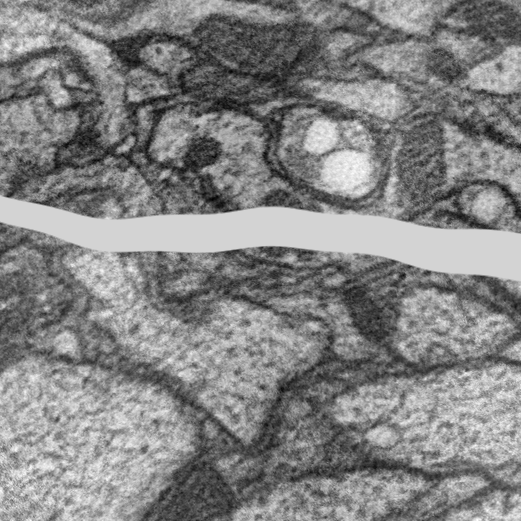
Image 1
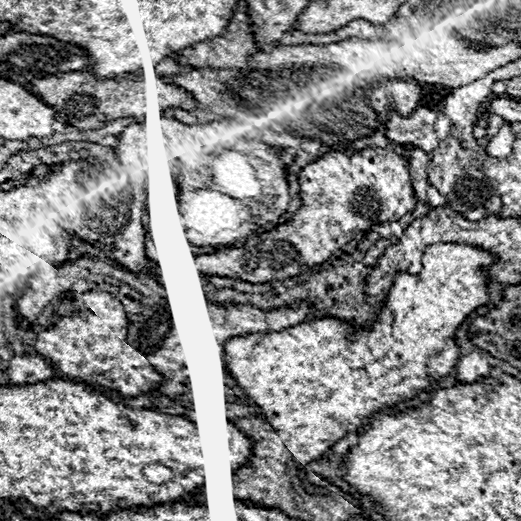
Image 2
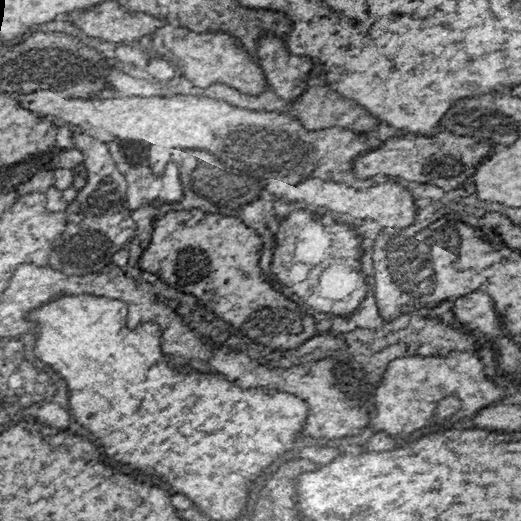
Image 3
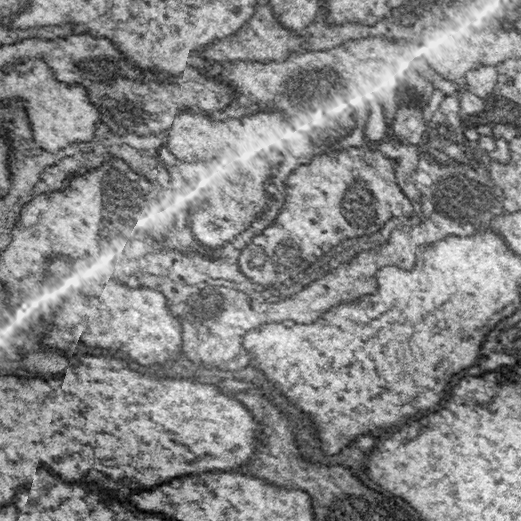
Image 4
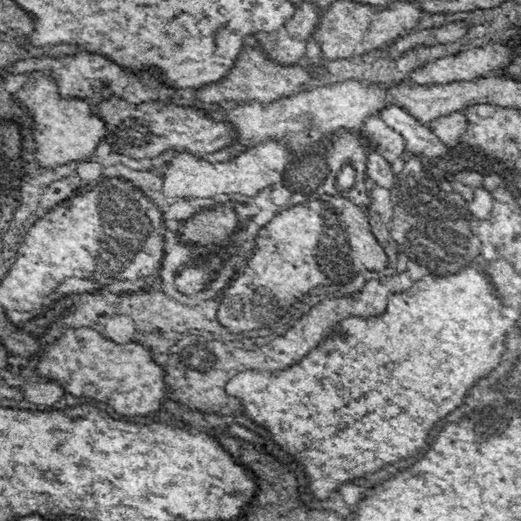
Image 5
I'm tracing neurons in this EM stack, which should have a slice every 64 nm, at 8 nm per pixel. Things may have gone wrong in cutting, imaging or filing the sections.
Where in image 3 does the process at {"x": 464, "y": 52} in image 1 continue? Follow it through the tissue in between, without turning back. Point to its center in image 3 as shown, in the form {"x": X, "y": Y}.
{"x": 446, "y": 161}

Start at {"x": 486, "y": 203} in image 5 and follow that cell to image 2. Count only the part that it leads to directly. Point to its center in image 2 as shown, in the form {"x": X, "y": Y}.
{"x": 500, "y": 147}

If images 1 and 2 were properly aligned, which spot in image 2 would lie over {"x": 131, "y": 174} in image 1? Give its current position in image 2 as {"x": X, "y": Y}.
{"x": 425, "y": 228}

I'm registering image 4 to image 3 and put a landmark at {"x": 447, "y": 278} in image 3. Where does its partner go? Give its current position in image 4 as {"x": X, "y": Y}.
{"x": 83, "y": 237}

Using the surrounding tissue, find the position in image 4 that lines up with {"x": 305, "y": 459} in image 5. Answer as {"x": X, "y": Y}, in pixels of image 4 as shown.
{"x": 327, "y": 408}

